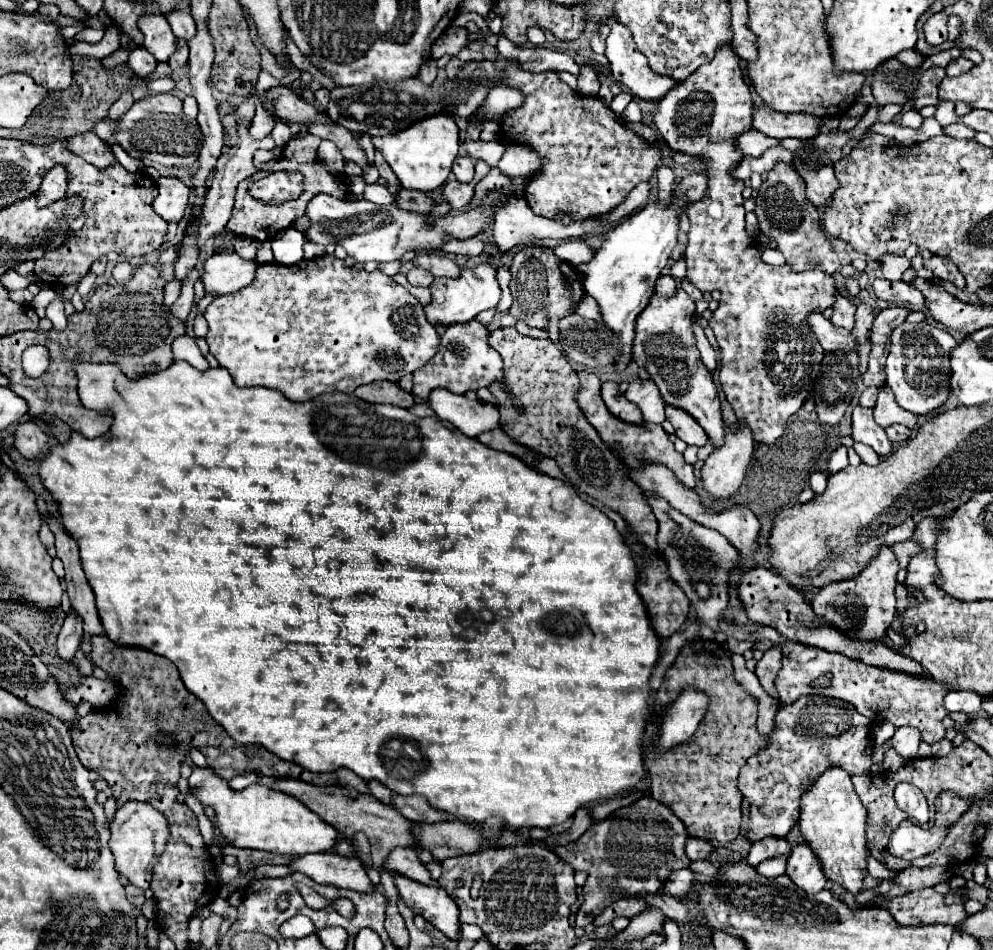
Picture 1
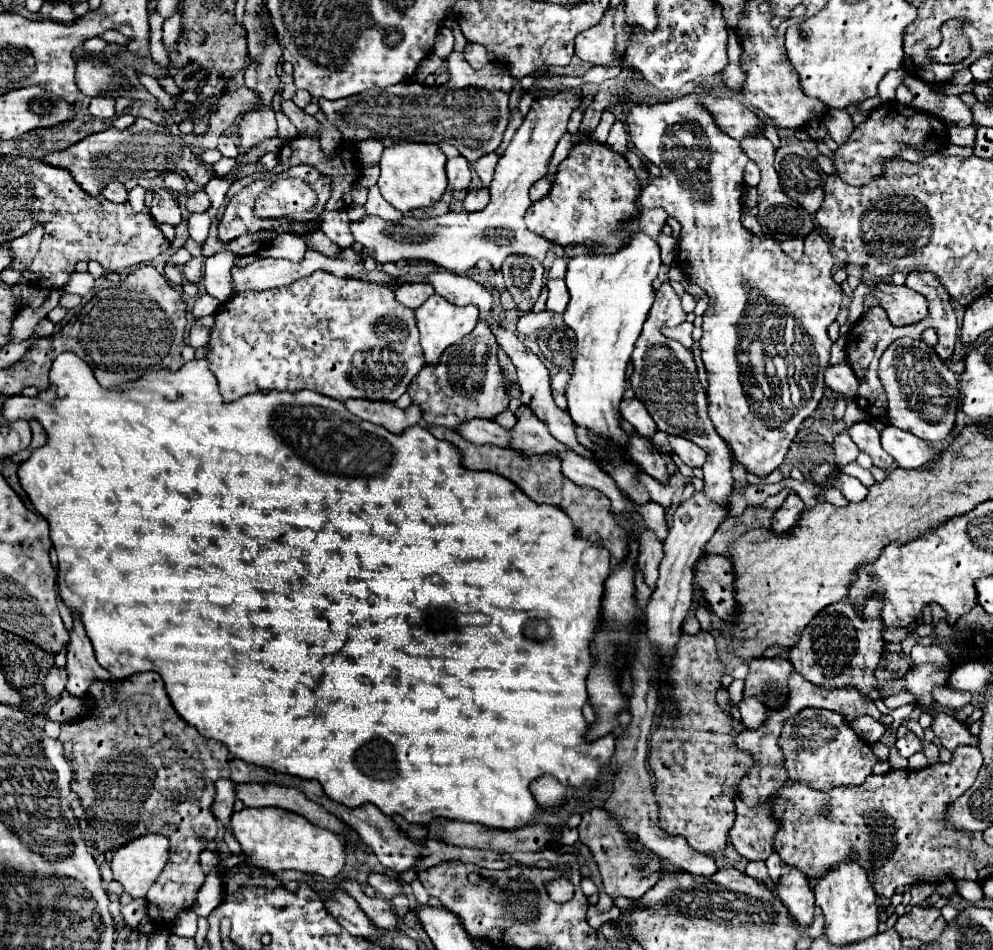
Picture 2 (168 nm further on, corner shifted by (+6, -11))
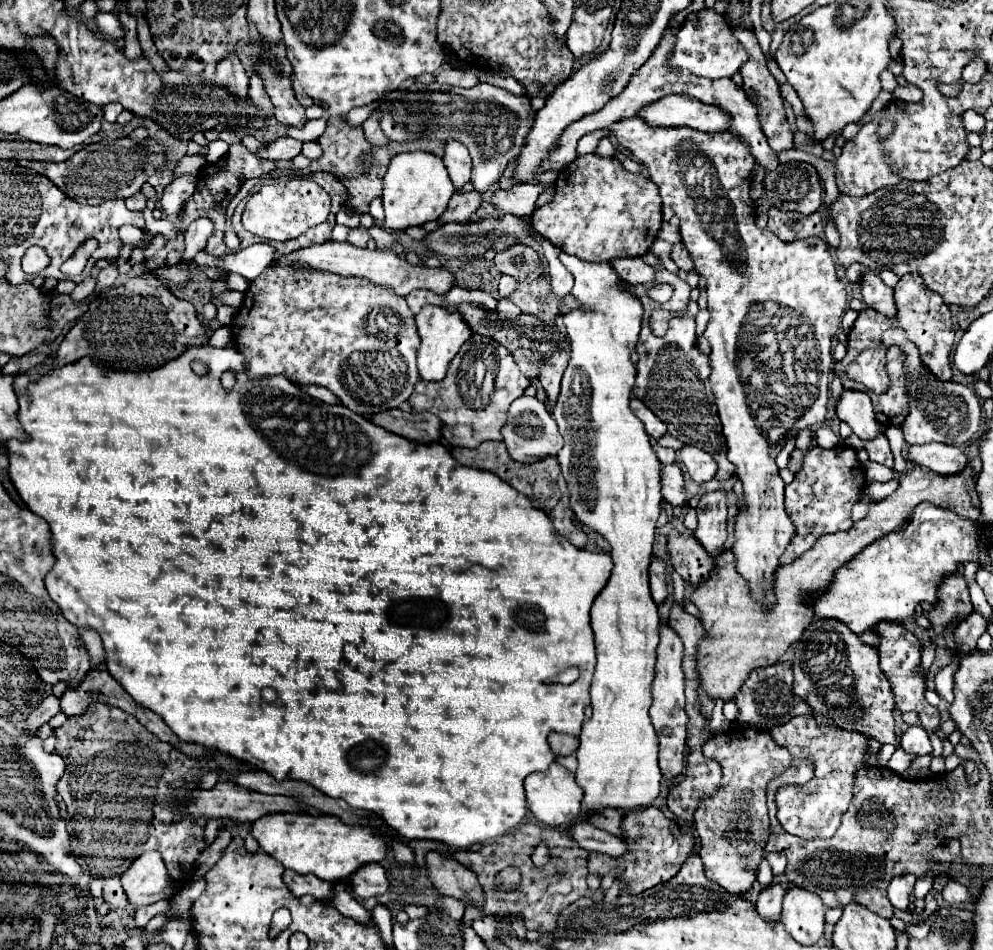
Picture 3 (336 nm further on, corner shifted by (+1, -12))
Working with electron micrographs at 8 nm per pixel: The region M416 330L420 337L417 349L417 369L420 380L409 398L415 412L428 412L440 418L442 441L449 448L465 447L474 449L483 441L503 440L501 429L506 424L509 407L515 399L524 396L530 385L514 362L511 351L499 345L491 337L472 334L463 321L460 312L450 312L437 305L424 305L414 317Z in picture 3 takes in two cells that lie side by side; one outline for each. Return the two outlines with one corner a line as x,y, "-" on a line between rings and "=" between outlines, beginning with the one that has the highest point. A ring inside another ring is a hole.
429,304
424,305
424,308
418,312
414,322
420,337
420,346
417,349
417,369
420,380
442,381
446,378
451,361
472,336
470,327
463,321
460,312
450,312
441,306
=
472,334
470,339
462,345
460,351
448,366
446,378
442,381
416,382
414,392
409,398
415,412
428,412
440,418
443,428
441,428
442,441
449,448
465,447
474,449
481,445
483,441
503,440
501,429
506,424
509,407
515,399
524,396
526,387
530,385
526,378
514,362
511,351
499,345
491,337

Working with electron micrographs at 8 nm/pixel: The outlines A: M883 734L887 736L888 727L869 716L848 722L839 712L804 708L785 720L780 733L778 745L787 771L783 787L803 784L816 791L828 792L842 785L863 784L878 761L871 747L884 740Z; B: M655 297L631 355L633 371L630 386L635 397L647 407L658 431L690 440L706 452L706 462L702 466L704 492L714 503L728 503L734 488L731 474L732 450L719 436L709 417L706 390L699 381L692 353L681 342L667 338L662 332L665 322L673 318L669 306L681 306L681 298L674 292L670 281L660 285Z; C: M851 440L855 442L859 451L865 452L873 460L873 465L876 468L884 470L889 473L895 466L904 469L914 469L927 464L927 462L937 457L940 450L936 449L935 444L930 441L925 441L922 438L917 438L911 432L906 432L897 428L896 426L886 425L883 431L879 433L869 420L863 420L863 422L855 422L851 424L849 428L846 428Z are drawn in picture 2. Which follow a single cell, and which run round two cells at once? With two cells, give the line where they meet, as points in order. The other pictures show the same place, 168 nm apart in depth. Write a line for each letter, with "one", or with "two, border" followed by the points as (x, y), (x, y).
A: two, border (849, 722), (859, 734), (871, 746)
B: one
C: two, border (880, 433), (880, 444), (891, 456), (895, 465)

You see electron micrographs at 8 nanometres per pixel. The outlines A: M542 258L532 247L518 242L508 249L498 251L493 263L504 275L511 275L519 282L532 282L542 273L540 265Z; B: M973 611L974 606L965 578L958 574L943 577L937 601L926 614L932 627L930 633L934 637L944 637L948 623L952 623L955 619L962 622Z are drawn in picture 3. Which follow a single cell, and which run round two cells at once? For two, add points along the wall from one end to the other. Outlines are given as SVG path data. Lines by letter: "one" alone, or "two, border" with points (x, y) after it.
A: one
B: one

